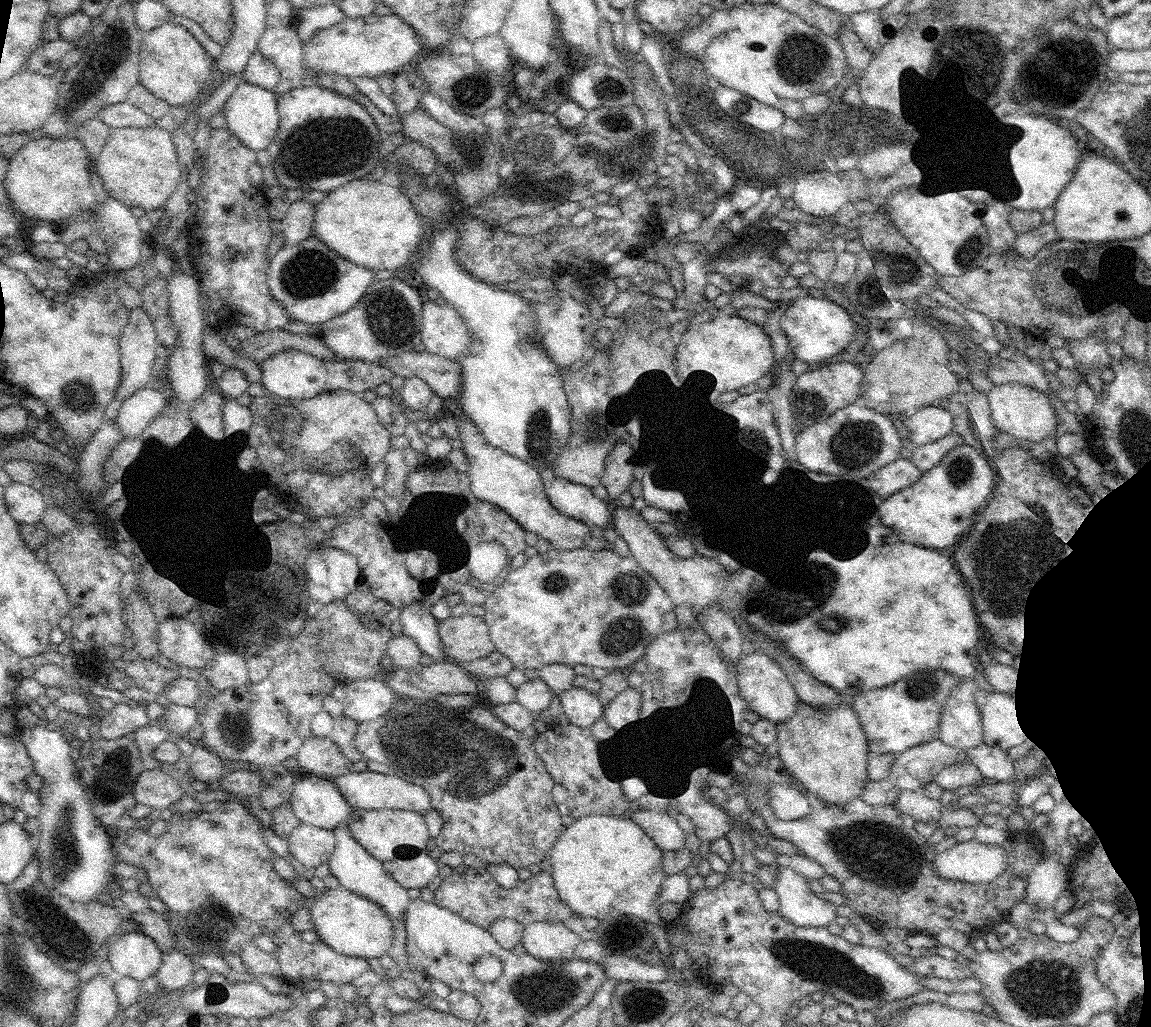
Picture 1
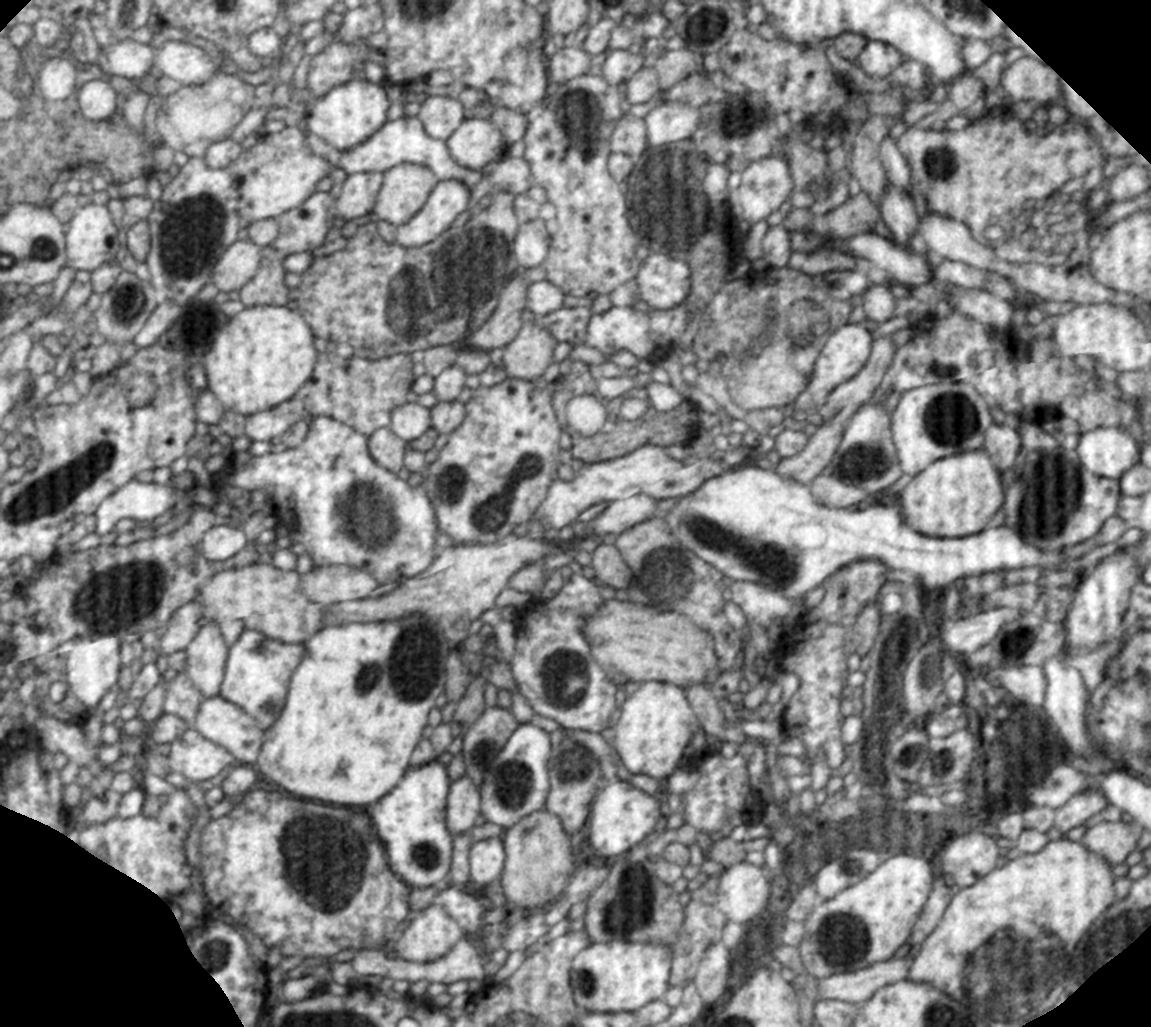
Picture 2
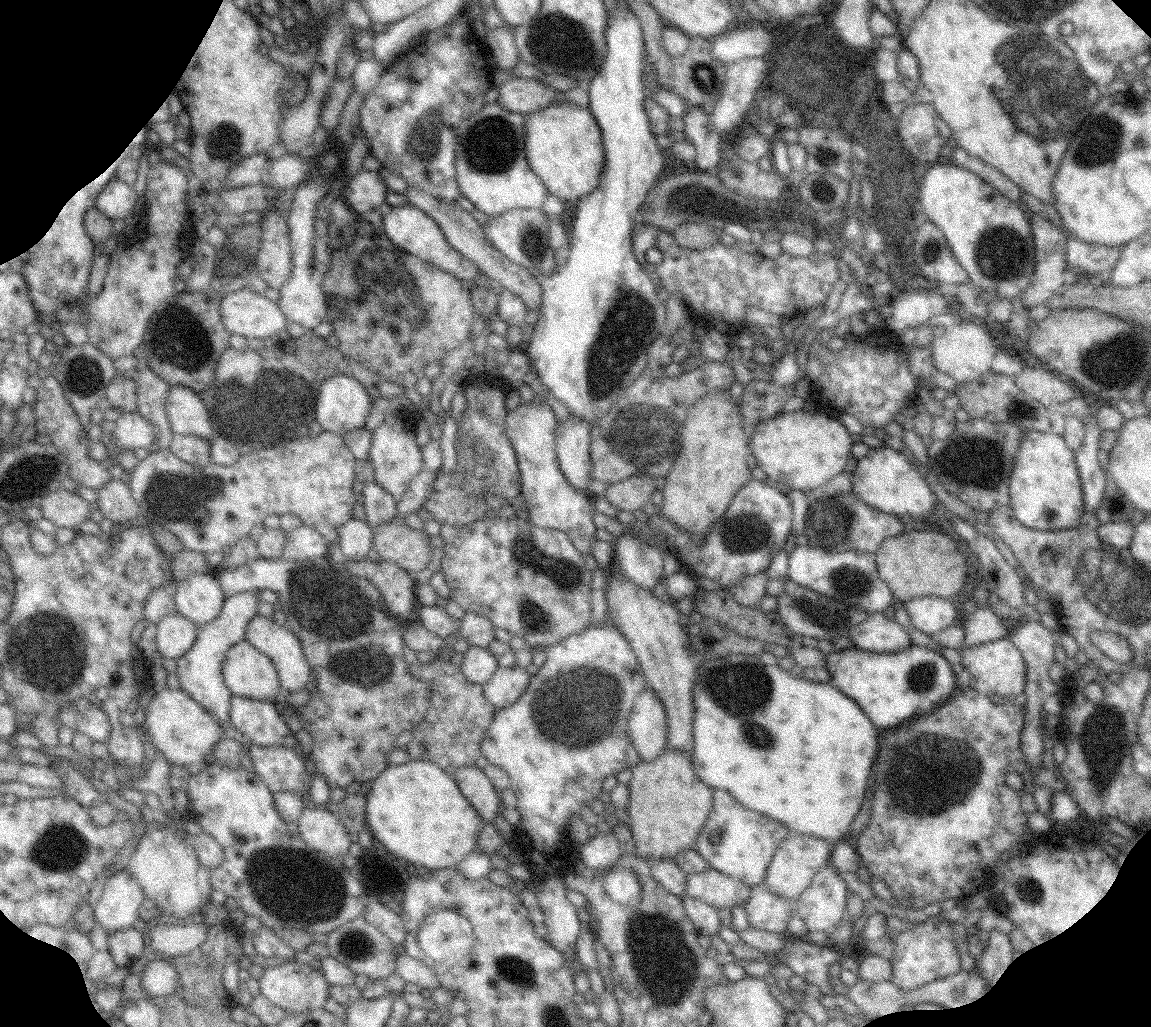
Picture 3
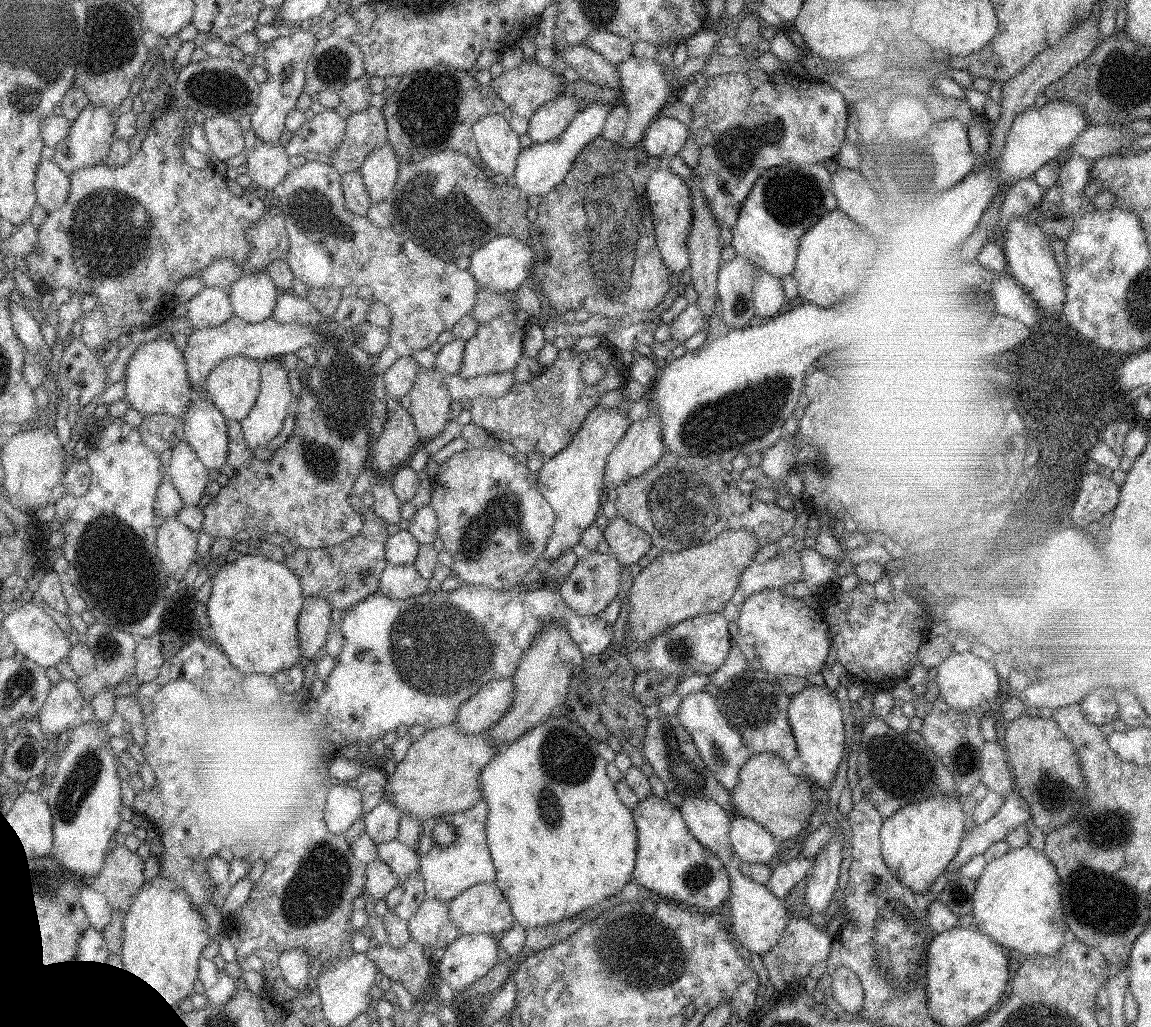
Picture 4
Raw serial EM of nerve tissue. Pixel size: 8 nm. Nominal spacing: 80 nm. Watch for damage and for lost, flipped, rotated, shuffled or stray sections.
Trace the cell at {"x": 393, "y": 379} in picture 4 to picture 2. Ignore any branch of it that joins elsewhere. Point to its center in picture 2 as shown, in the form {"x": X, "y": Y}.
{"x": 543, "y": 297}

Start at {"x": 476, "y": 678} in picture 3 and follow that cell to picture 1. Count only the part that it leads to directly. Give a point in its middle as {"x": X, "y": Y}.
{"x": 581, "y": 707}

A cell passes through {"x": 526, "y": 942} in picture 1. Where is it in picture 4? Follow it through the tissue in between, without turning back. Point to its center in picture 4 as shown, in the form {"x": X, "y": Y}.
{"x": 178, "y": 545}

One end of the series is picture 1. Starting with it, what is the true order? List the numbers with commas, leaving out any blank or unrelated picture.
1, 2, 3, 4

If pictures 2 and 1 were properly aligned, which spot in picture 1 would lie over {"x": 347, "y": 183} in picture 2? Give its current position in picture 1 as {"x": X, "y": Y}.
{"x": 415, "y": 884}

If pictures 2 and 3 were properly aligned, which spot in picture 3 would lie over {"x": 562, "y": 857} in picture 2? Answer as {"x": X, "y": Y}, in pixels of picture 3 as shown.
{"x": 923, "y": 539}

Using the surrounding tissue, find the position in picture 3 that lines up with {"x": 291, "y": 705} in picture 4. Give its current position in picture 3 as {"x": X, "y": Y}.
{"x": 517, "y": 851}

